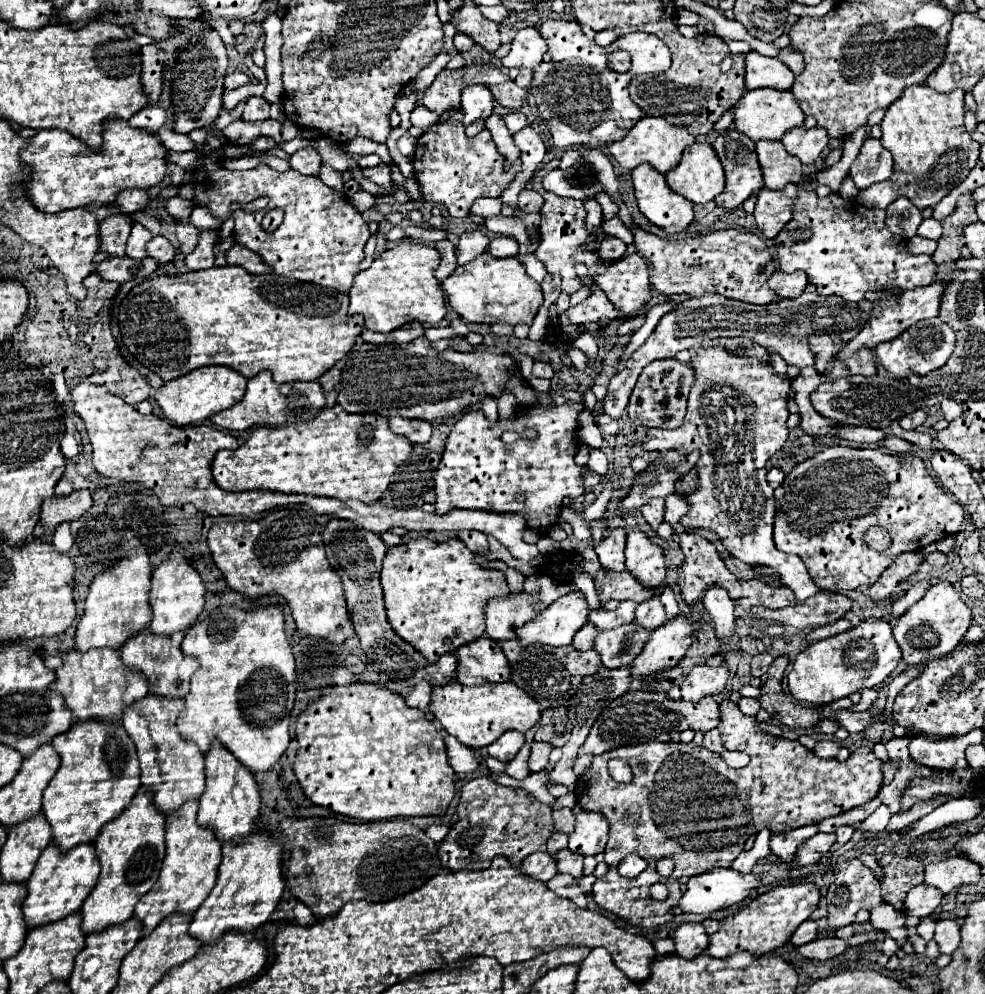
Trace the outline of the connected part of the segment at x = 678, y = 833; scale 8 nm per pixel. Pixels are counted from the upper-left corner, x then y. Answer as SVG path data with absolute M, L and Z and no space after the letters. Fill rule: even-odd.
M730 698L722 700L719 704L719 709L720 722L717 729L720 730L720 738L722 738L724 750L740 750L740 752L746 752L746 754L750 756L750 764L748 764L746 768L734 770L734 768L730 768L730 766L722 760L722 756L720 756L718 752L710 752L710 750L706 750L706 748L702 748L702 746L696 746L696 744L692 744L692 742L690 742L690 744L680 744L680 742L656 742L656 740L650 740L650 742L642 742L642 744L628 744L628 746L612 748L612 750L604 752L604 756L596 756L596 760L592 760L590 768L586 768L586 772L578 778L578 784L576 784L574 794L576 794L576 800L578 800L580 808L582 808L582 810L588 810L588 812L600 812L600 814L608 820L608 824L610 824L610 838L608 838L608 844L606 844L606 850L604 850L606 864L608 864L608 874L604 874L602 878L596 878L596 882L594 882L594 886L592 886L594 902L598 902L598 906L604 908L606 912L612 912L612 914L624 918L624 920L630 922L632 926L640 926L640 928L648 928L648 930L658 930L658 928L670 924L670 922L672 922L672 908L678 906L680 896L682 896L682 894L680 894L680 886L678 886L678 878L690 878L690 876L696 876L696 874L700 874L700 872L706 872L706 870L712 870L712 868L718 868L718 866L730 866L732 860L744 850L744 842L746 842L752 834L758 834L758 832L764 830L764 828L768 828L772 834L782 834L782 832L788 832L788 830L794 830L794 828L800 828L800 826L806 826L806 824L818 824L818 822L824 820L824 818L838 816L838 814L842 814L842 812L846 812L846 810L852 810L852 808L856 808L856 806L866 804L868 800L876 798L878 790L882 788L882 780L884 780L884 776L882 776L882 760L878 760L878 758L874 756L872 748L856 748L846 762L838 762L836 758L818 758L812 750L806 750L798 740L792 742L792 740L776 738L776 736L770 736L770 734L762 732L762 730L758 728L756 718L742 714L742 712L738 710L738 704L732 702ZM612 758L624 758L624 760L632 766L634 778L632 778L630 784L618 784L618 782L612 780L612 776L608 774L608 760L612 760ZM630 852L638 854L640 858L644 858L644 860L648 862L648 868L646 868L640 876L636 876L636 878L632 878L632 880L618 874L618 864L620 864L620 860L622 860L624 856L628 856ZM660 858L670 858L670 860L674 860L674 864L676 864L674 872L672 872L668 878L660 876L660 874L656 872L656 868L654 868ZM656 882L664 882L664 884L668 886L668 890L670 890L670 896L668 896L664 902L652 900L650 894L648 894L650 886L656 884Z

